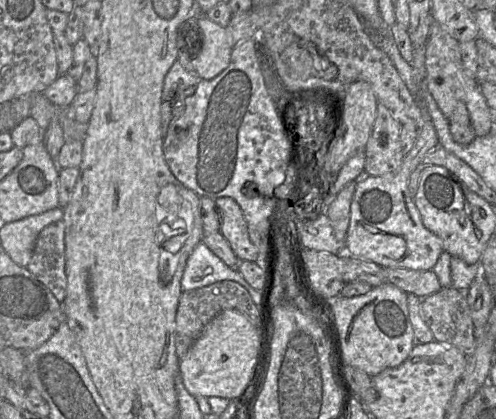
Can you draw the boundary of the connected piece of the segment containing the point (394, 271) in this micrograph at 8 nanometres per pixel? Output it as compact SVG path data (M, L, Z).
M385 268L387 282L419 298L425 298L442 289L437 275L432 270Z

